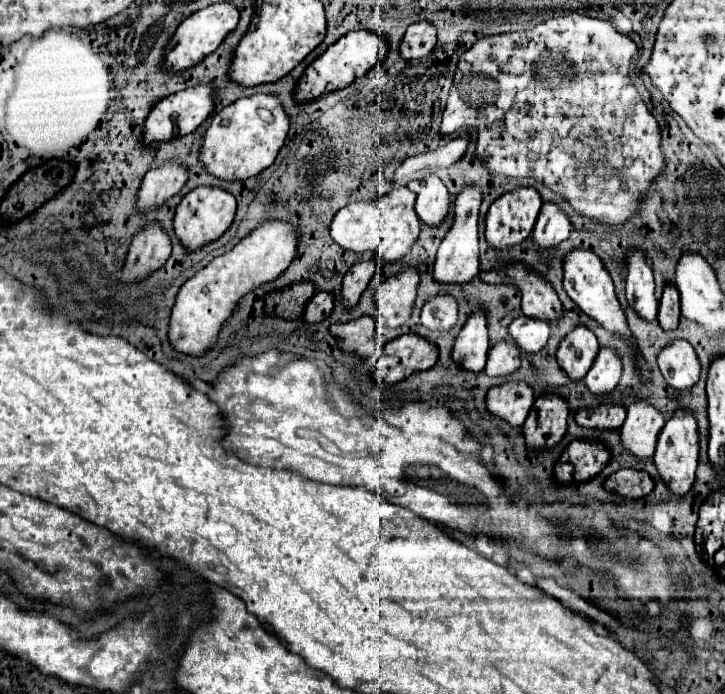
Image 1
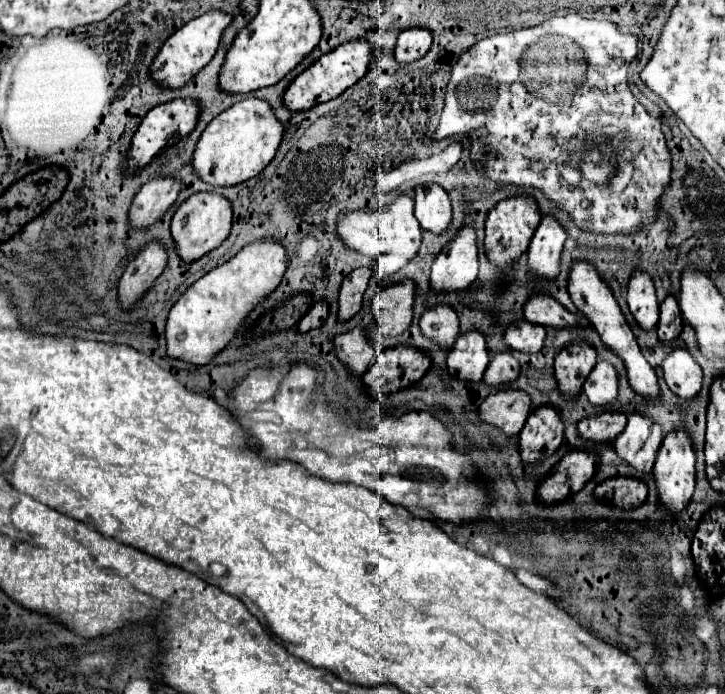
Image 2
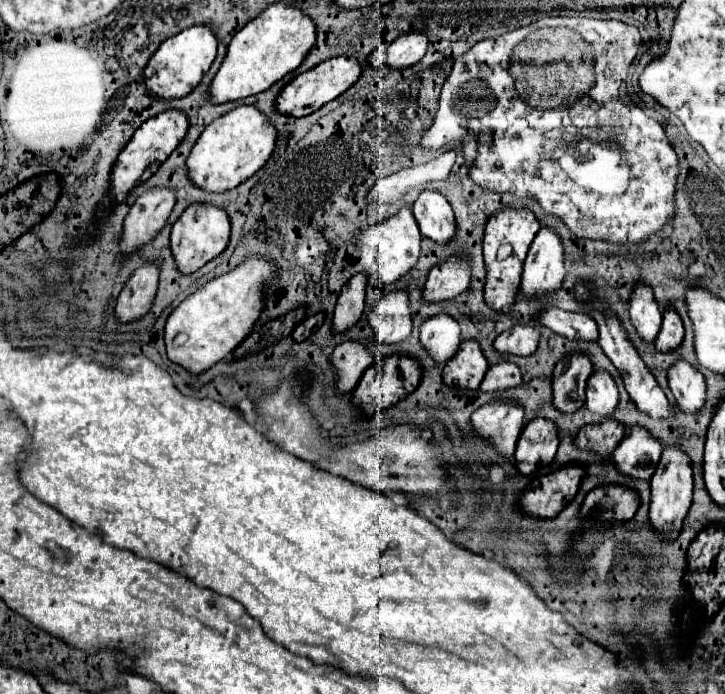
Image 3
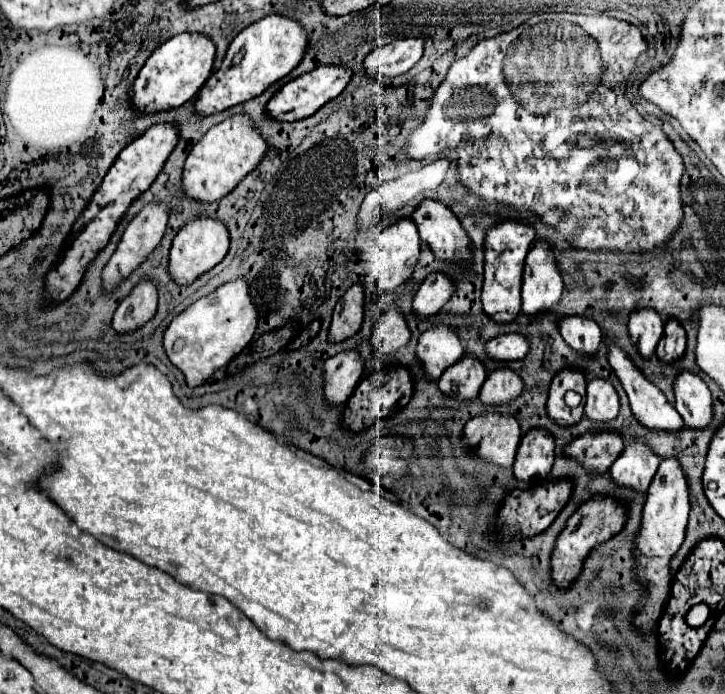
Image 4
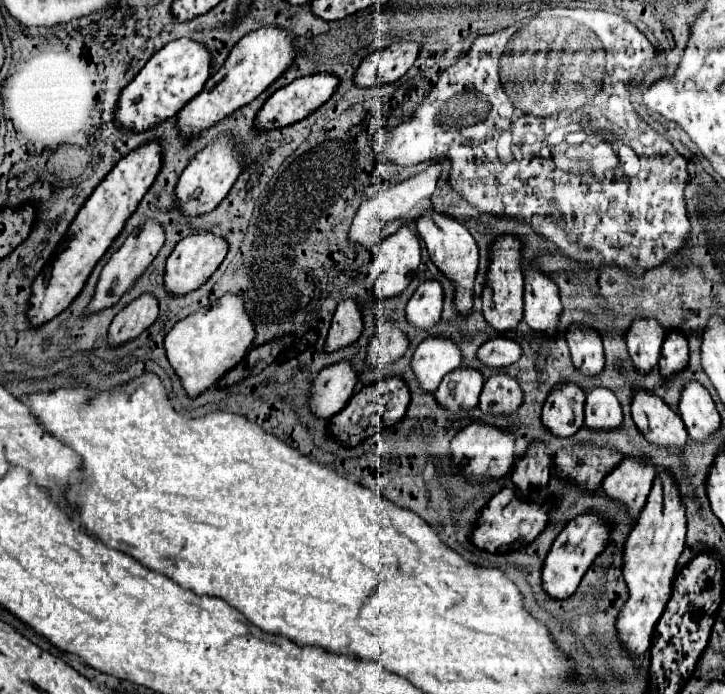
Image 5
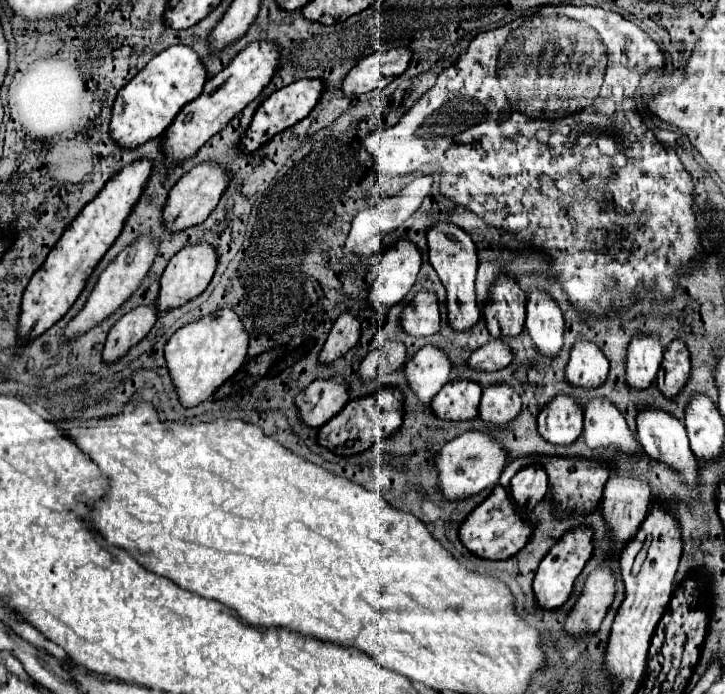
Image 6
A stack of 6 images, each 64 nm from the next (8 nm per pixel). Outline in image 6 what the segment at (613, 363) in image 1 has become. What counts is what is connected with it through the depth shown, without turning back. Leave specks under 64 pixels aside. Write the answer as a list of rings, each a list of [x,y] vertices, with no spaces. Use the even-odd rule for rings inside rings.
[[[594,398],[592,402],[586,404],[586,408],[584,408],[584,434],[582,436],[588,444],[588,448],[592,448],[592,450],[604,450],[608,446],[614,446],[614,448],[620,448],[622,452],[628,452],[628,454],[638,452],[636,436],[628,430],[622,412],[608,398]]]

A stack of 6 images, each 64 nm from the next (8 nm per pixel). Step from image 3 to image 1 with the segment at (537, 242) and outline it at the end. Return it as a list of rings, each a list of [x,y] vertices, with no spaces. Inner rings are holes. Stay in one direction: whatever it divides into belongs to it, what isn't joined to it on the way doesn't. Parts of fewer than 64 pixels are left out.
[[[544,202],[534,226],[534,240],[542,246],[556,246],[568,238],[572,230],[570,218],[558,208],[556,202]]]

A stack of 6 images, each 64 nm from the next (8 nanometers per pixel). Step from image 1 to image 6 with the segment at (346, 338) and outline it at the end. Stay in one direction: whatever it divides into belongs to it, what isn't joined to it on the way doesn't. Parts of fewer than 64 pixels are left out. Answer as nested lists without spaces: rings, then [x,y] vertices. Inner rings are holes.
[[[338,378],[314,380],[296,396],[300,418],[312,428],[320,428],[348,404],[348,384]]]

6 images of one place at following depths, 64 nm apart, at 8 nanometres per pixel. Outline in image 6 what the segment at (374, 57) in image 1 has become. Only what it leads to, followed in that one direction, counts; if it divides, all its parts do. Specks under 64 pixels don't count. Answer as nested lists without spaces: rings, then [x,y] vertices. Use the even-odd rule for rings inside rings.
[[[304,78],[304,80],[296,80],[290,86],[280,88],[274,94],[270,94],[270,98],[264,100],[260,104],[260,108],[256,110],[256,114],[252,118],[252,124],[248,128],[248,134],[244,134],[244,146],[250,148],[250,150],[256,150],[256,146],[260,142],[268,142],[268,138],[278,134],[280,130],[286,130],[288,126],[292,126],[292,124],[300,122],[302,118],[306,118],[312,112],[312,108],[318,104],[318,98],[322,96],[324,88],[326,88],[326,84],[322,80]]]

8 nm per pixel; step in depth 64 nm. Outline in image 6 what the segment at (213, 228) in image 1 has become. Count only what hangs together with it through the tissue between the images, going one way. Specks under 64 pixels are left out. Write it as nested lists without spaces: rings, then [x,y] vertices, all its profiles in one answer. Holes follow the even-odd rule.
[[[208,242],[186,244],[182,250],[178,250],[170,258],[170,262],[168,262],[168,266],[166,266],[164,274],[162,274],[162,280],[160,280],[160,296],[156,300],[156,304],[158,304],[156,310],[162,312],[162,310],[176,308],[176,306],[188,302],[190,298],[202,294],[206,290],[208,282],[212,280],[216,266],[218,266],[218,254],[216,254],[216,248],[212,244],[208,244]]]

